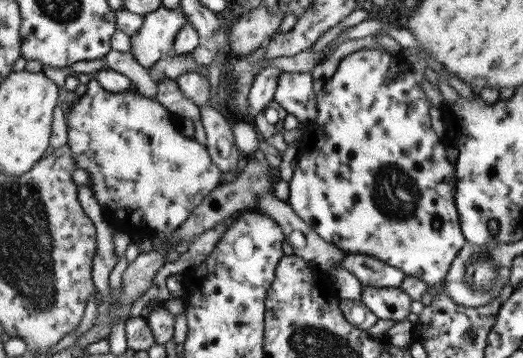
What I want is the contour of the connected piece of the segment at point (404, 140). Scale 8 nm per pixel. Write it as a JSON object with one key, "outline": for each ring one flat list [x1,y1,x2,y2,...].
{"outline":[[361,48,347,54,339,61,336,73,324,82,318,95,319,113,317,119,307,125,310,135,309,152,298,161,293,179,289,182,291,193,289,205,301,216,324,240,340,247,344,252,368,254,387,262,405,272,408,276,415,276,424,280,429,285,444,281,456,256,466,246,467,238,460,226,460,214,456,206,456,164,448,158,447,141,438,137,432,128,430,120,430,100,426,92,420,87,419,78,412,71,409,59,404,59,400,54,389,53,385,50]]}

